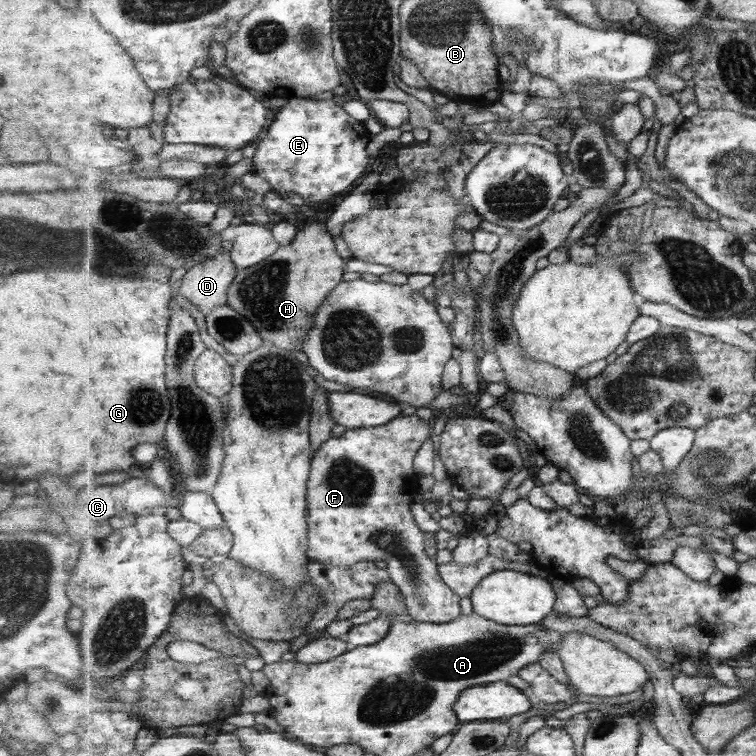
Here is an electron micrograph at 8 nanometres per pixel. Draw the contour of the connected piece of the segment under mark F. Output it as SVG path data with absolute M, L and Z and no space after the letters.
M411 414L404 416L401 415L399 418L395 418L395 420L389 422L389 424L385 424L385 426L348 429L341 436L331 437L327 442L324 442L312 458L312 470L308 485L308 554L311 556L313 561L319 561L333 566L355 566L355 564L359 564L359 562L384 560L387 564L388 571L391 573L391 581L399 586L401 593L403 593L403 596L405 597L408 614L414 620L419 622L447 623L457 620L463 614L461 608L461 600L463 597L455 594L455 591L449 587L442 578L441 572L438 570L439 564L431 560L429 554L425 552L425 548L427 548L427 540L433 538L435 541L435 533L423 532L423 530L417 526L417 522L415 522L415 518L413 518L413 512L411 512L411 504L418 500L420 494L419 479L421 477L417 472L415 472L413 460L415 460L419 448L421 448L429 438L429 420L424 420L415 414Z

